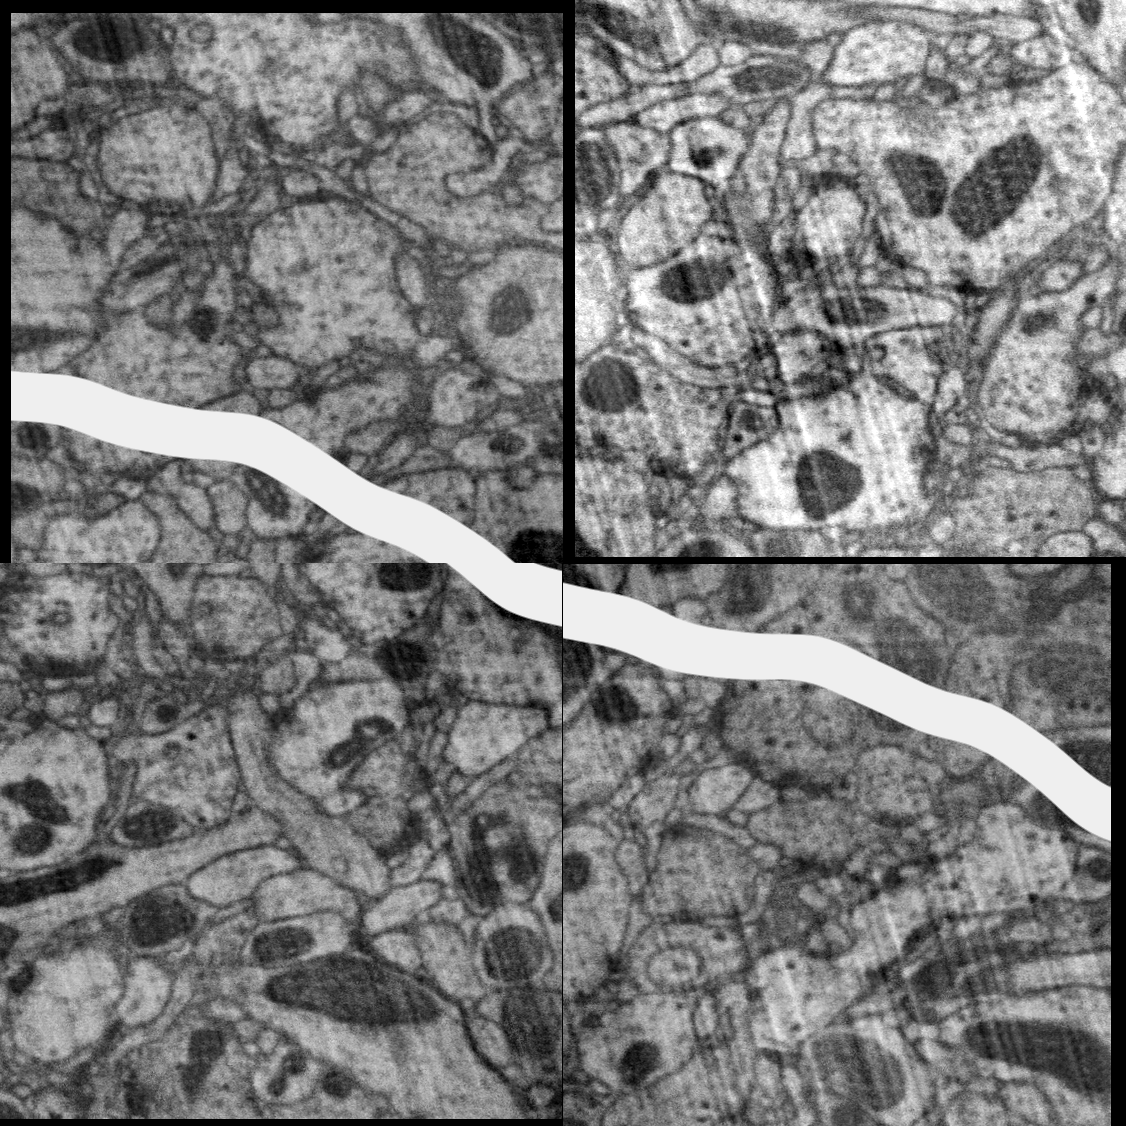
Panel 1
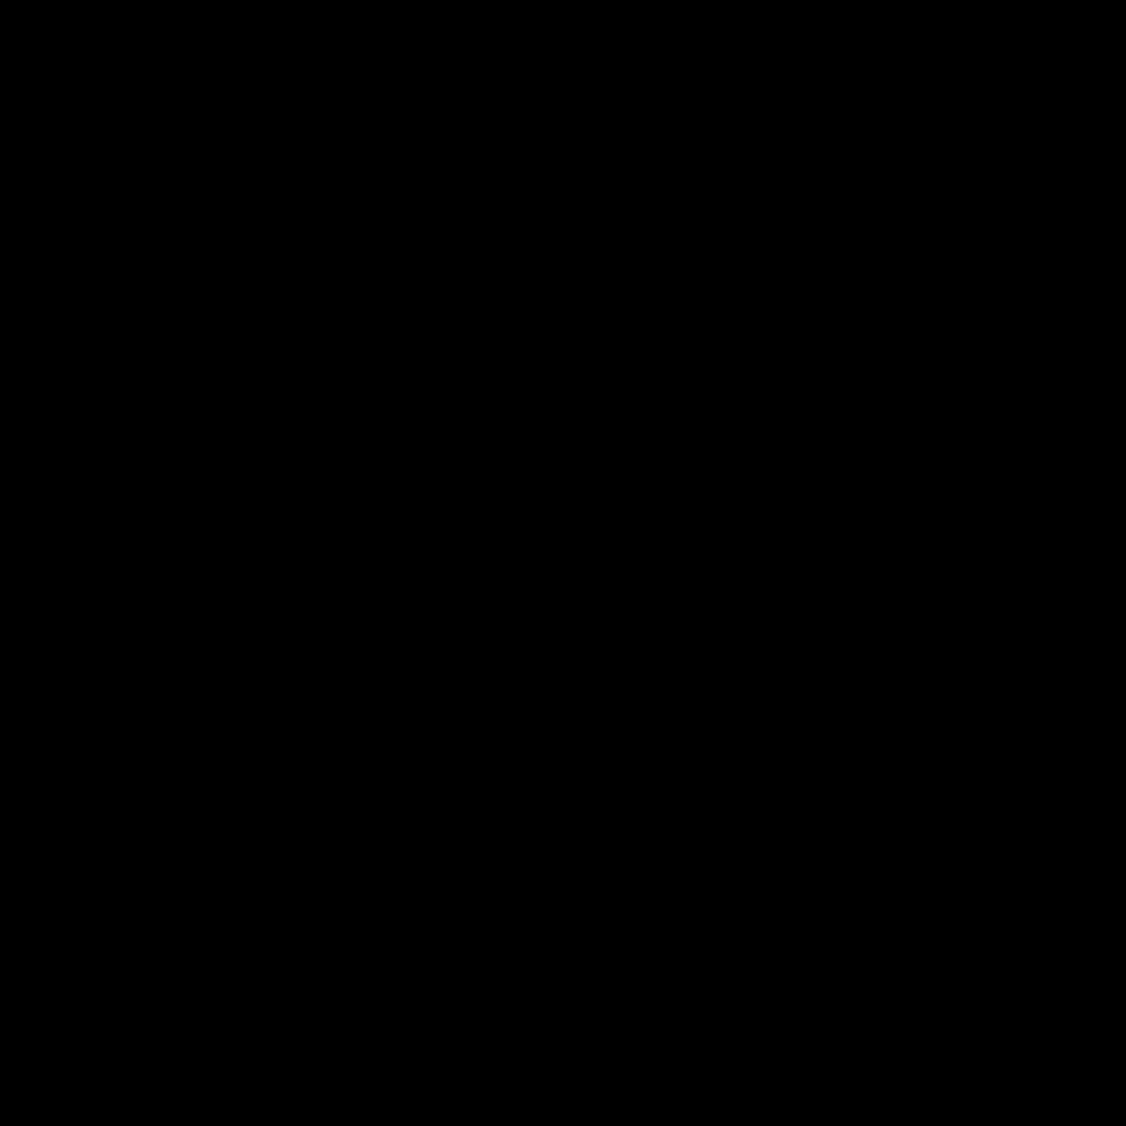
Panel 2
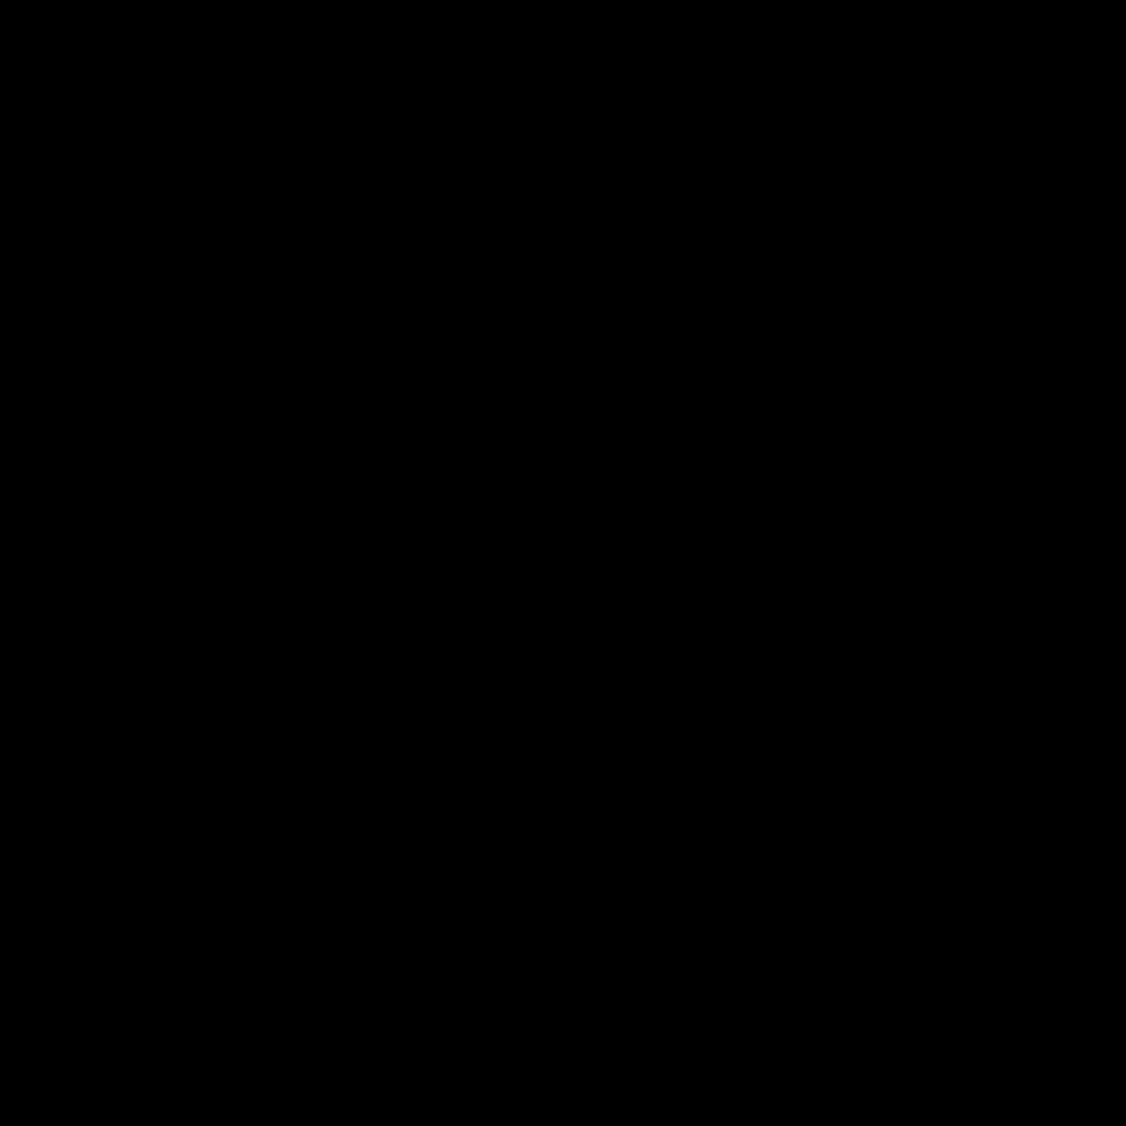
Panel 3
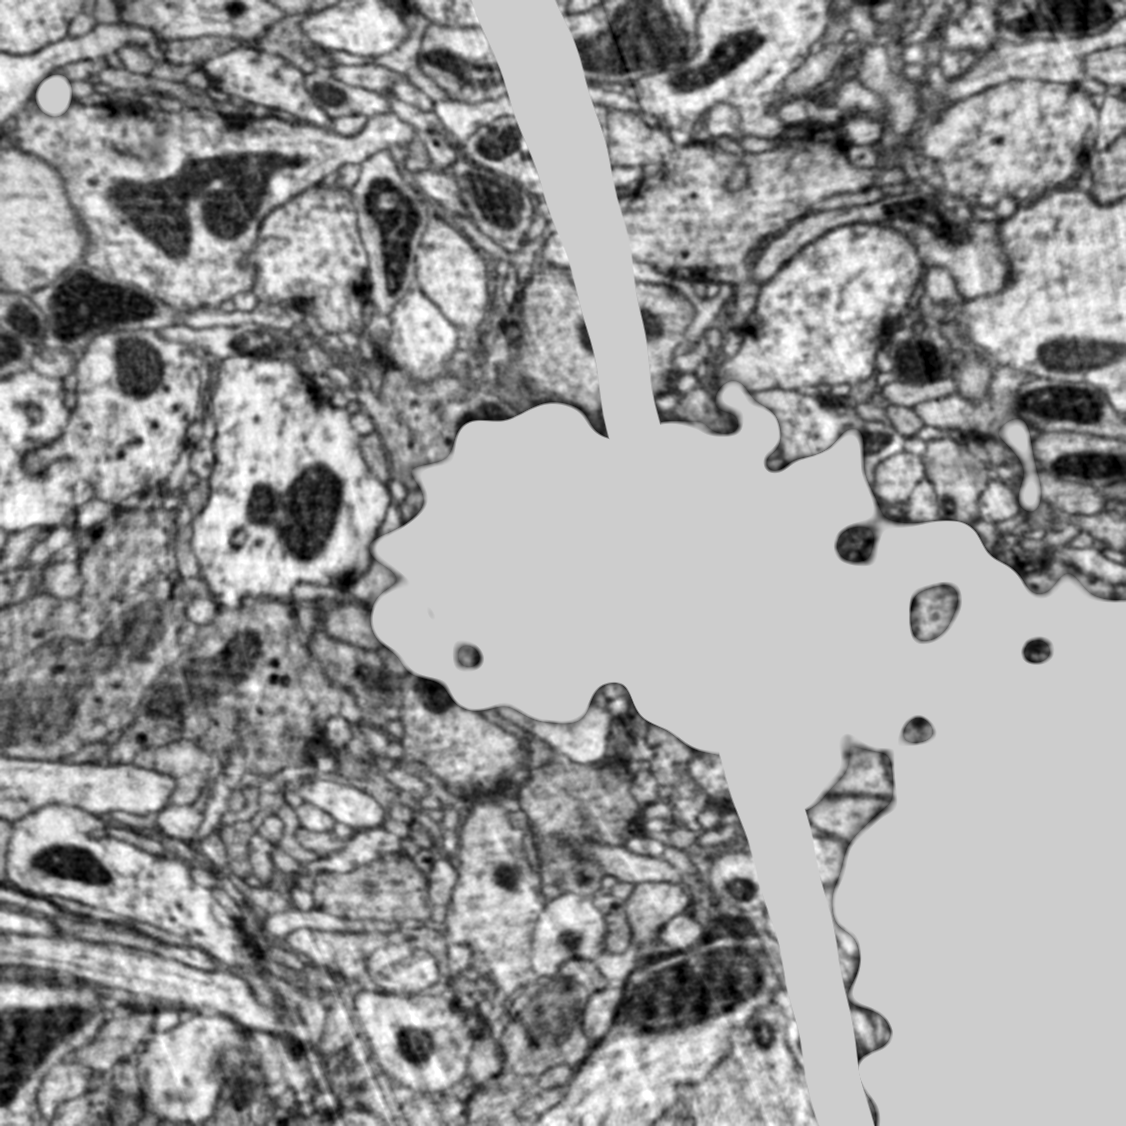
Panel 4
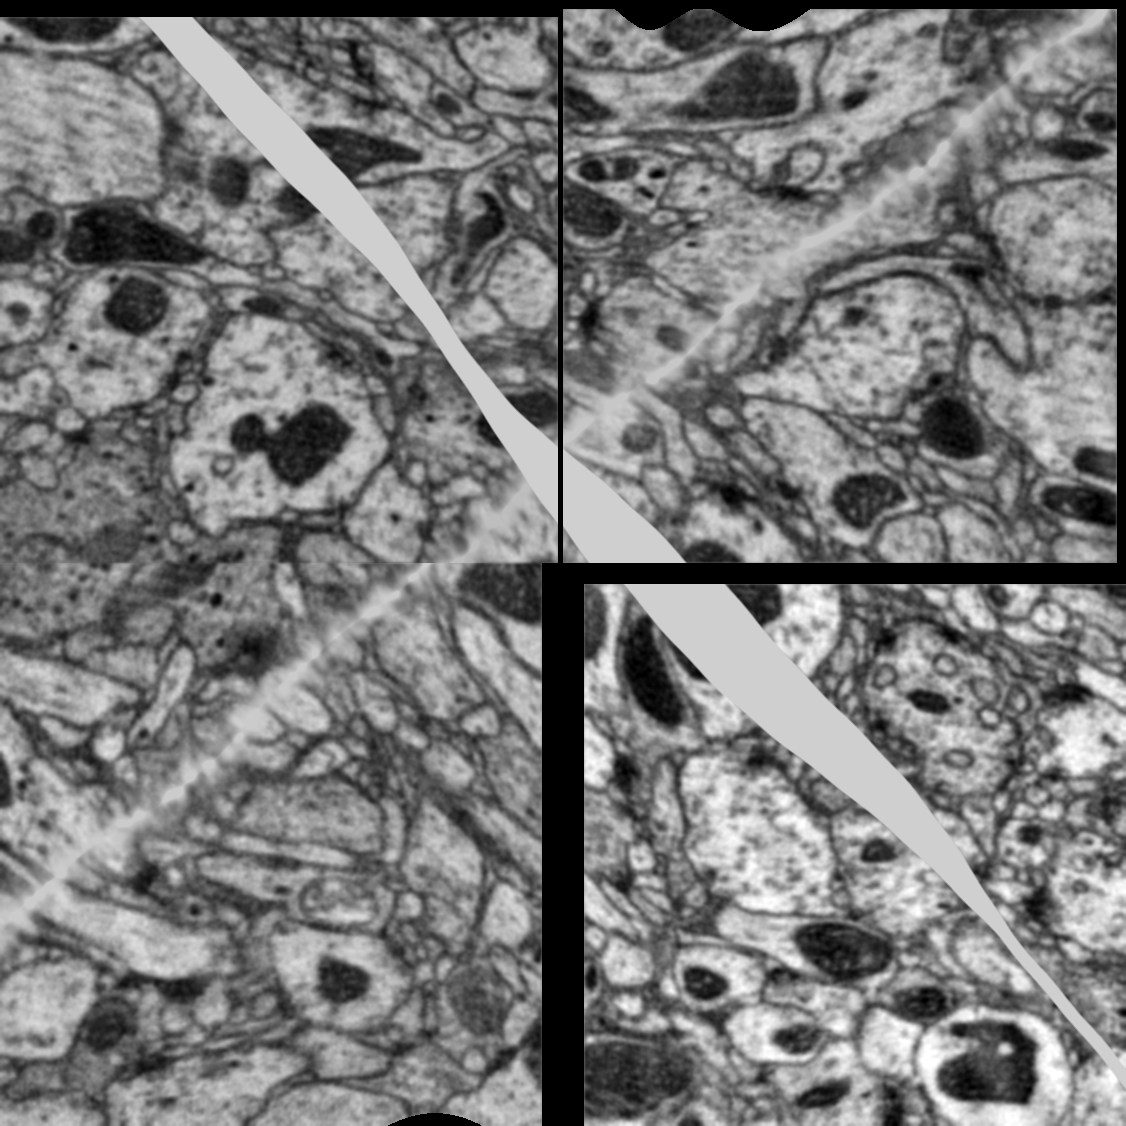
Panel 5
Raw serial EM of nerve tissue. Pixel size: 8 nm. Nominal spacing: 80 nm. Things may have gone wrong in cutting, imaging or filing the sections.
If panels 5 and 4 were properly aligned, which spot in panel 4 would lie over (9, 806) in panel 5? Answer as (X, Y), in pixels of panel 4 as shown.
(112, 887)

